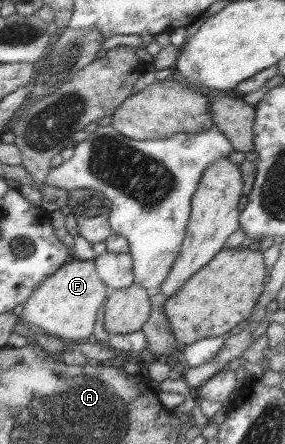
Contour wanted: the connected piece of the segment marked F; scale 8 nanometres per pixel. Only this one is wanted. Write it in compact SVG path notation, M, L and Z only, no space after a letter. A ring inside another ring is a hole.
M69 259L26 298L17 319L35 330L40 327L45 334L60 339L92 339L98 307L108 293L108 288L95 273L93 260Z

